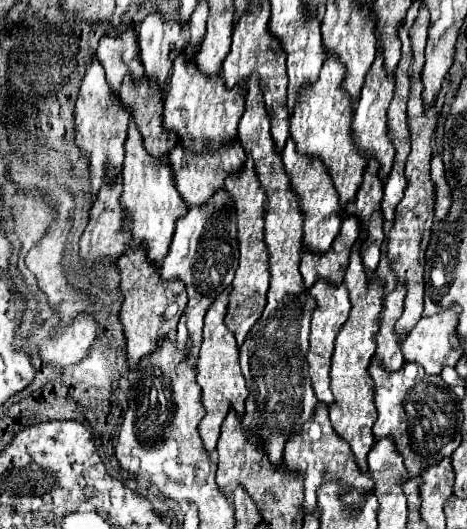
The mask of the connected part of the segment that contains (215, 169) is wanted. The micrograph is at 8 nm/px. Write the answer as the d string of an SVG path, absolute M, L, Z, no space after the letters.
M237 142L229 146L229 150L211 150L209 154L189 154L189 150L181 150L181 146L175 146L169 152L169 162L173 168L173 182L187 206L207 204L213 198L213 194L223 188L223 182L227 176L235 176L241 172L245 160L247 160L245 152L237 150Z

